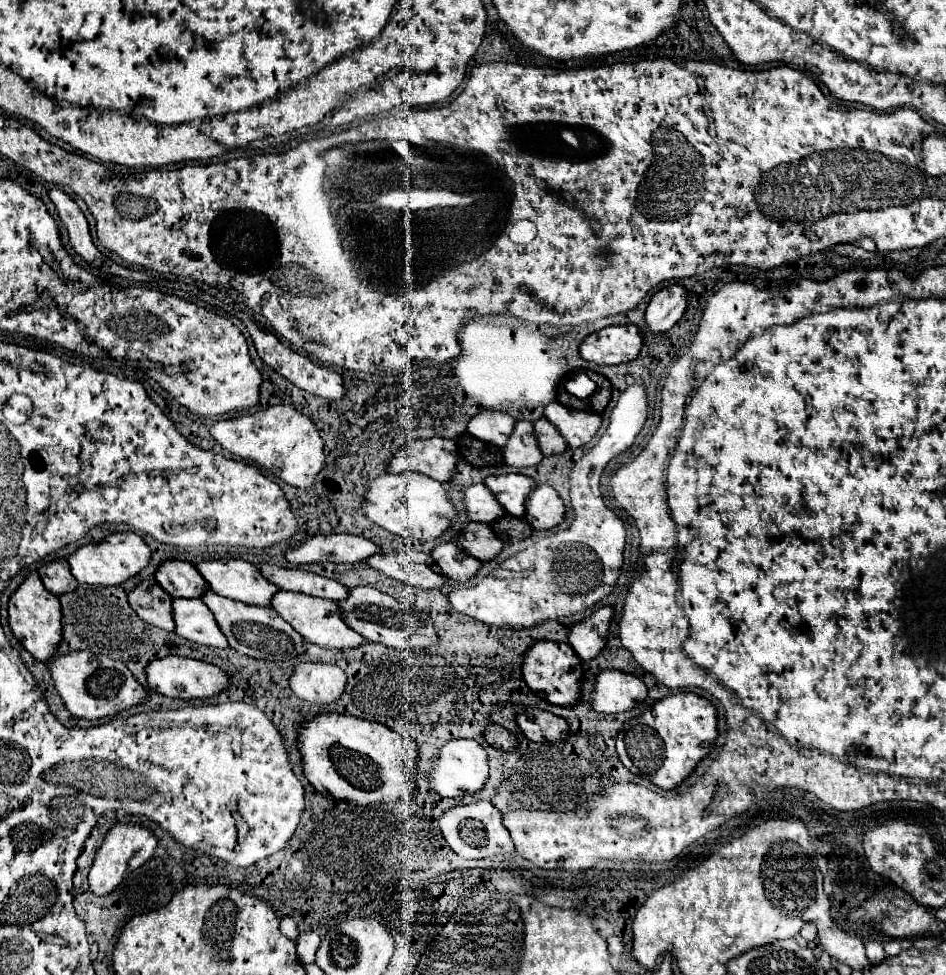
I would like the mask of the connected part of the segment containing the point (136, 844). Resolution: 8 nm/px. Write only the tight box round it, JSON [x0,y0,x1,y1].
[89,823,157,897]

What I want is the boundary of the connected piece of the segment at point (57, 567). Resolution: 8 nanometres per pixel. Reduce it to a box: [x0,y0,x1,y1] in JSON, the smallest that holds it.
[39,561,79,595]

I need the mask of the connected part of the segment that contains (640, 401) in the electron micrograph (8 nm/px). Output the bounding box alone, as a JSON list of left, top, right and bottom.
[449,381,647,631]

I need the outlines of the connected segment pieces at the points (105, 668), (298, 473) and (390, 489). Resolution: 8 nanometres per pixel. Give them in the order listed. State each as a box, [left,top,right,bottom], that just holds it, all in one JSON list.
[[49,651,149,719],[211,405,325,489],[363,473,457,539]]

